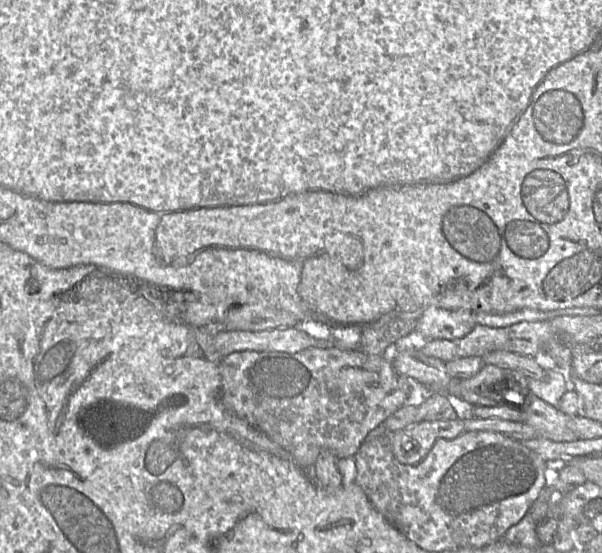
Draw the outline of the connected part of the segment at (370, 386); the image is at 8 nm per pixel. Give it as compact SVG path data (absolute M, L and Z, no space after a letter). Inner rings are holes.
M309 347L296 353L281 351L237 351L221 360L219 371L221 375L221 398L226 407L245 420L249 425L265 433L272 441L289 452L292 458L302 468L314 465L319 454L324 450L331 451L338 459L354 456L365 441L367 435L381 423L385 422L401 406L406 404L410 393L411 381L416 381L400 376L396 372L392 361L382 356L370 355L360 349L346 350L336 347Z

